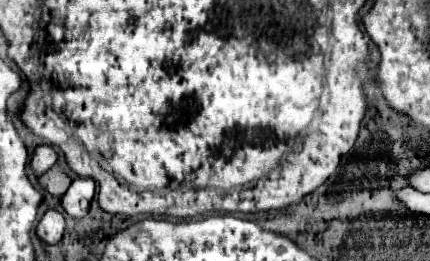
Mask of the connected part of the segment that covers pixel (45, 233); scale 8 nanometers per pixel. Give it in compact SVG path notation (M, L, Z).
M48 210L48 212L42 216L36 232L38 232L38 236L40 236L46 244L58 244L58 242L62 240L64 228L66 228L64 216L62 216L58 210Z

